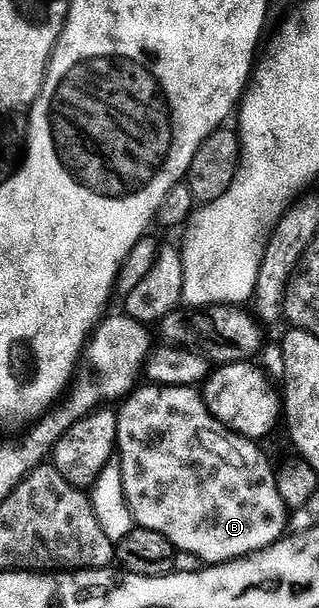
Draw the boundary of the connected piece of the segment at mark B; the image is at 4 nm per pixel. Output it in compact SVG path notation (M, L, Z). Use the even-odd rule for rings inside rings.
M147 383L147 388L143 386L135 387L134 391L121 401L117 409L118 418L118 447L116 449L117 459L122 465L122 481L124 482L124 494L130 507L130 513L134 516L134 522L137 527L156 530L156 534L164 534L168 542L179 553L187 552L190 556L195 556L206 566L216 564L229 564L231 560L240 560L243 556L251 556L253 552L263 552L273 544L278 543L287 535L286 515L288 509L284 498L280 498L280 490L276 479L276 472L273 467L262 468L262 460L258 457L259 445L250 440L247 436L242 436L238 432L221 424L214 415L208 410L203 393L197 387L182 387L180 385L162 385Z

